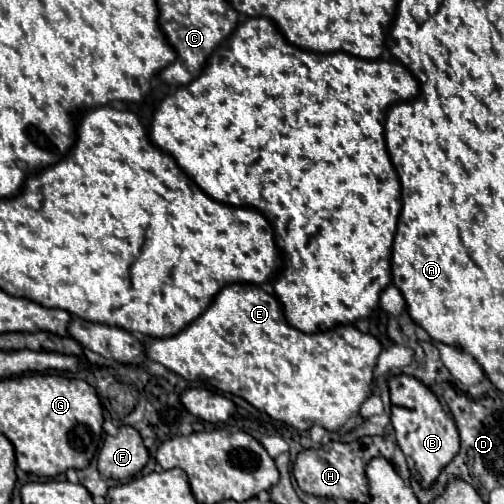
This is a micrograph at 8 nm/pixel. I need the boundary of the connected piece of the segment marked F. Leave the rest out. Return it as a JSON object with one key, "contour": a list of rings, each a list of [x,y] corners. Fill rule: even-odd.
{"contour":[[[122,426],[118,436],[106,436],[98,454],[98,470],[104,478],[134,478],[148,462],[148,450],[142,436],[132,426]]]}

